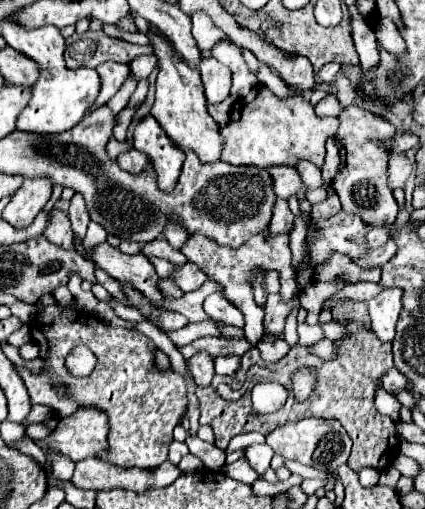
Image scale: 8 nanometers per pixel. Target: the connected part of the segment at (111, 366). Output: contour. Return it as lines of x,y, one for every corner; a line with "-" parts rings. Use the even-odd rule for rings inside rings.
50,306
44,308
36,314
36,318
32,320
32,340
40,346
40,356
46,360
46,372
36,376
32,372
26,372
22,368
16,368
18,374
26,380
26,388
30,392
32,404
48,404
54,410
56,418
64,418
70,416
78,406
98,406
108,414
108,422
110,422
110,434
108,434
108,444
110,444
110,452
106,456
102,456
102,460
112,462
116,466
122,468
130,468
130,466
138,466
138,468
154,468
158,464
168,459
168,447
173,438
174,426
178,424
180,416
186,410
186,384
184,378
172,378
174,374
164,374
156,368
154,364
154,344
142,336
136,330
126,330
126,328
112,328
104,322
98,322
90,312
84,312
80,308
60,308
60,306
-
76,346
88,346
94,356
98,358
96,368
90,376
78,378
72,376
66,368
64,368
64,358
66,354
72,352
72,348
-
62,382
68,384
70,392
68,398
58,398
54,392
54,384

